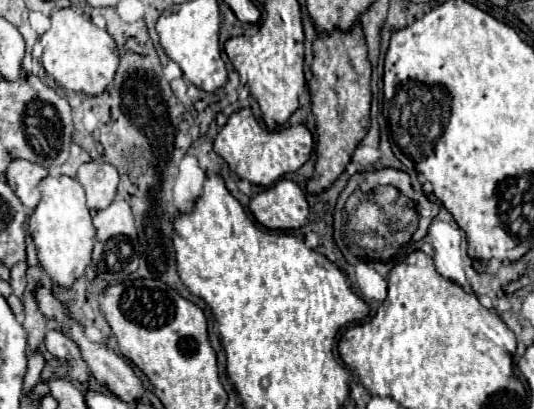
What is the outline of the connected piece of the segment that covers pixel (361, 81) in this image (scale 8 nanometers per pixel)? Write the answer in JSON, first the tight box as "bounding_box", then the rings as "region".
{"bounding_box":[307,25,371,195],"region":[[[355,25],[349,35],[335,31],[335,35],[319,35],[313,43],[315,59],[311,64],[313,74],[309,83],[311,113],[315,118],[317,135],[317,161],[315,173],[307,181],[307,193],[317,195],[333,185],[345,171],[355,147],[369,131],[369,105],[371,105],[371,65],[367,59],[367,45],[361,25]]]}

